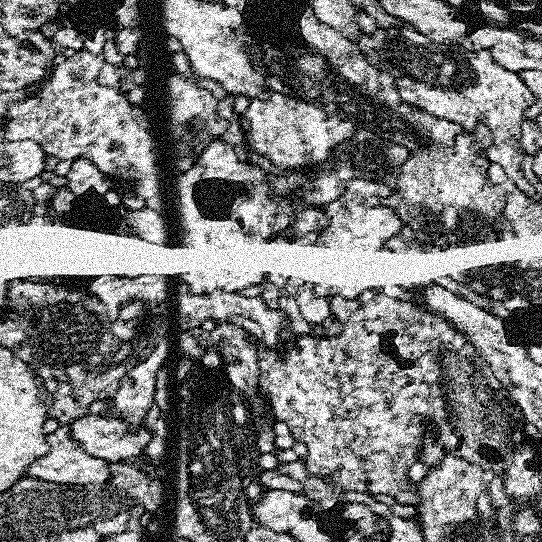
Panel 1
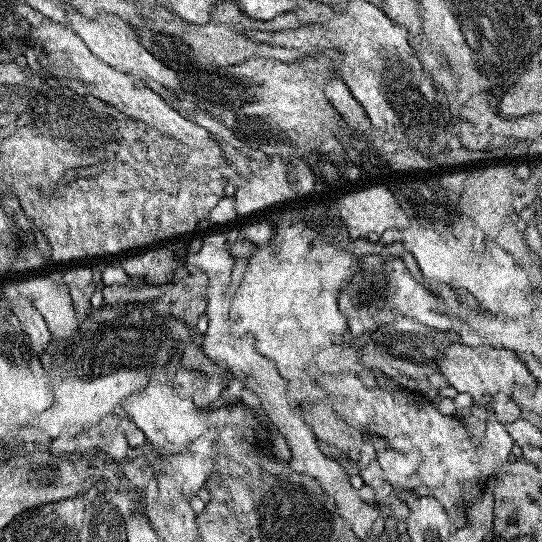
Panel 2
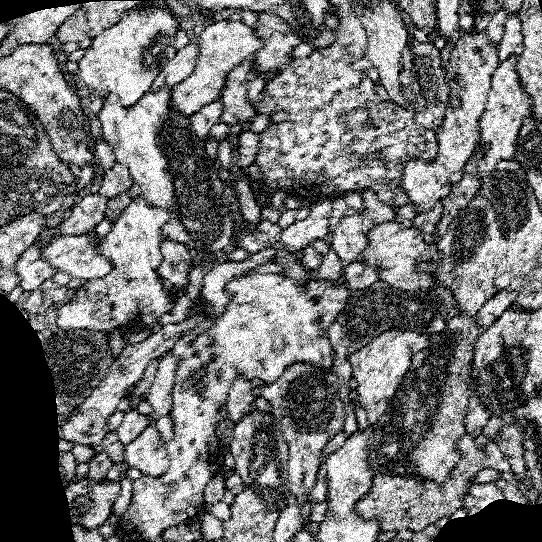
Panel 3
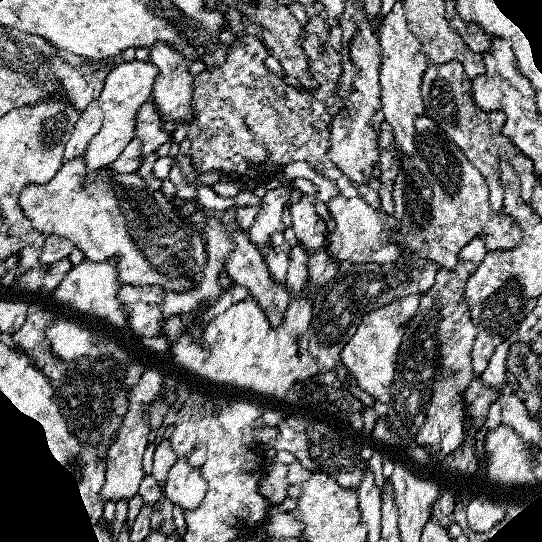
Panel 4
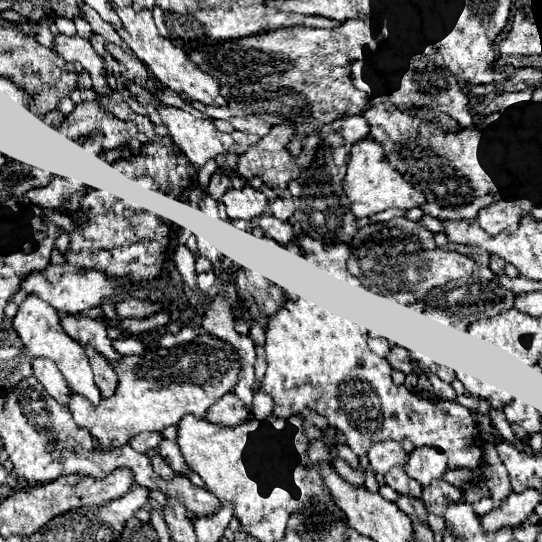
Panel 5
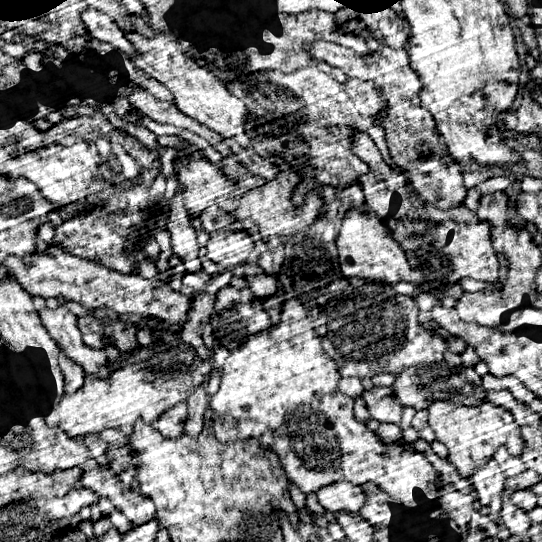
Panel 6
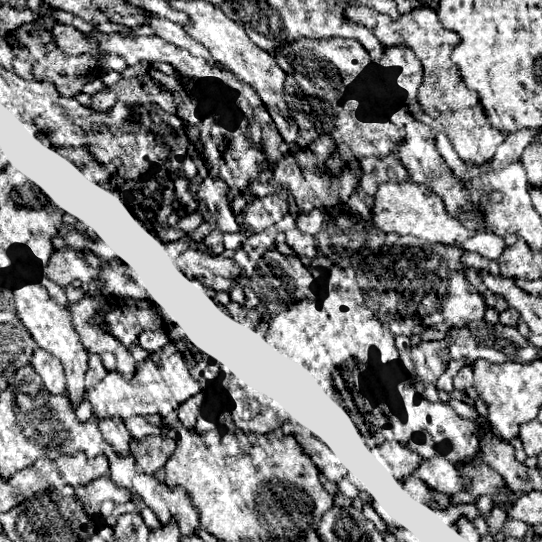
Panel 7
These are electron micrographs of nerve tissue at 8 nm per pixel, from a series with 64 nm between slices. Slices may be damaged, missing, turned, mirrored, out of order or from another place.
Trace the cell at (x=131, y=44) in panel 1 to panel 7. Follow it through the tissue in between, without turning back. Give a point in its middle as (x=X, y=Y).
(x=533, y=434)

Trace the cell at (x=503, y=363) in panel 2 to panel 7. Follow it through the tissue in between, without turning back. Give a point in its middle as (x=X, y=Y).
(x=513, y=392)

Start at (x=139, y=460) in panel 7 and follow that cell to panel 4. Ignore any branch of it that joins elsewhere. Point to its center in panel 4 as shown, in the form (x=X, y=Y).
(x=52, y=274)

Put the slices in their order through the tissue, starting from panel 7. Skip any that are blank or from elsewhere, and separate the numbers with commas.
7, 6, 5, 4, 3, 2, 1

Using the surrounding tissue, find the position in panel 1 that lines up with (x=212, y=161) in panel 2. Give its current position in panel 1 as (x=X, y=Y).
(x=402, y=298)

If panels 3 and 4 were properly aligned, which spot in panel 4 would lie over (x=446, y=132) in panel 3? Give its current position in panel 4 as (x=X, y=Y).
(x=355, y=95)

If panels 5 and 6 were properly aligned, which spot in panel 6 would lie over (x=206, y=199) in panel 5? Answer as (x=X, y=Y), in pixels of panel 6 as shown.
(x=188, y=234)

